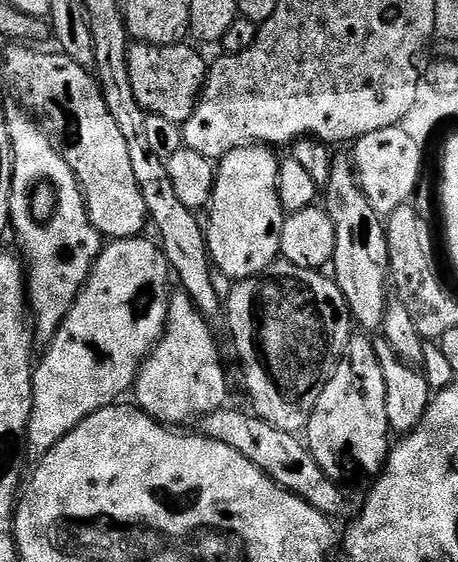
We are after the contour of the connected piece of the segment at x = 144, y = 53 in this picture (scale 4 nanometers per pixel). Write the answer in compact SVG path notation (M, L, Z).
M138 42L129 46L130 83L134 88L134 97L138 97L138 105L142 105L145 113L166 117L167 120L181 125L194 113L196 102L204 92L210 63L188 46L155 47Z

